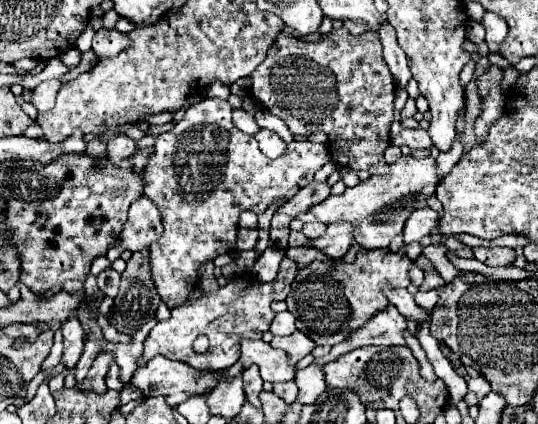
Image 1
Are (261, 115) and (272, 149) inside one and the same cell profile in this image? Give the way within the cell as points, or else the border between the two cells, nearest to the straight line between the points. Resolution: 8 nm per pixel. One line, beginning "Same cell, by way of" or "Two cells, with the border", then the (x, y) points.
Two cells, with the border (261, 129), (276, 132), (287, 143)

